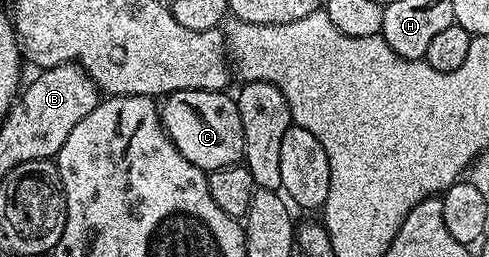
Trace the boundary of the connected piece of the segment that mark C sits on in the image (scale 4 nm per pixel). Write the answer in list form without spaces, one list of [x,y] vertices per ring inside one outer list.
[[[188,89],[170,93],[164,98],[159,112],[165,133],[193,166],[208,173],[242,160],[243,121],[236,100],[228,92]]]

